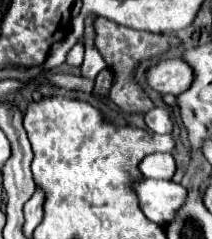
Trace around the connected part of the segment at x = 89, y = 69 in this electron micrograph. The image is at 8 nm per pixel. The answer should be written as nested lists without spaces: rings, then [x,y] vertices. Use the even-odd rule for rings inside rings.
[[[85,43],[85,61],[81,65],[81,77],[87,77],[87,79],[95,79],[97,73],[101,69],[105,69],[105,61],[99,57],[97,49],[93,47],[93,43]]]

